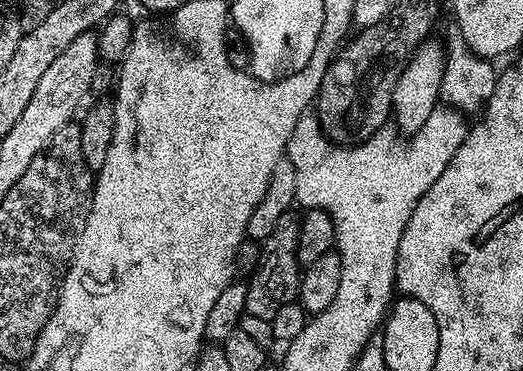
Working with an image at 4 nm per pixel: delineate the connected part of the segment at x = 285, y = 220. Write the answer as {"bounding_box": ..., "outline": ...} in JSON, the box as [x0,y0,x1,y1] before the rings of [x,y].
{"bounding_box":[246,211,303,323],"outline":[[[291,211],[280,215],[272,235],[268,235],[266,240],[261,242],[262,254],[258,257],[258,267],[246,285],[246,313],[259,317],[263,323],[273,321],[280,307],[291,304],[299,296],[299,281],[303,274],[298,264],[301,223],[301,216],[297,212]]]}

